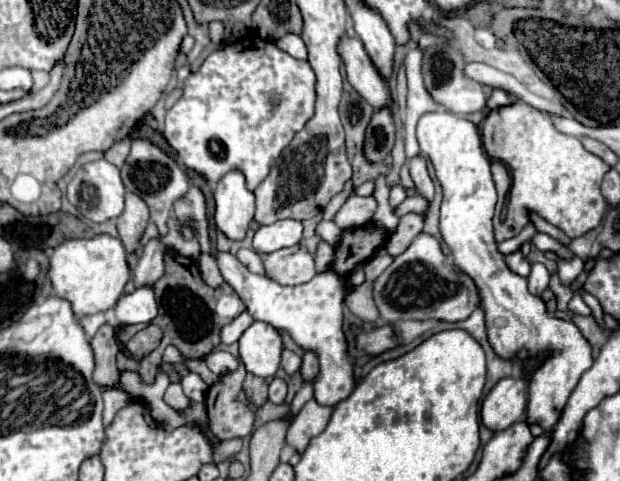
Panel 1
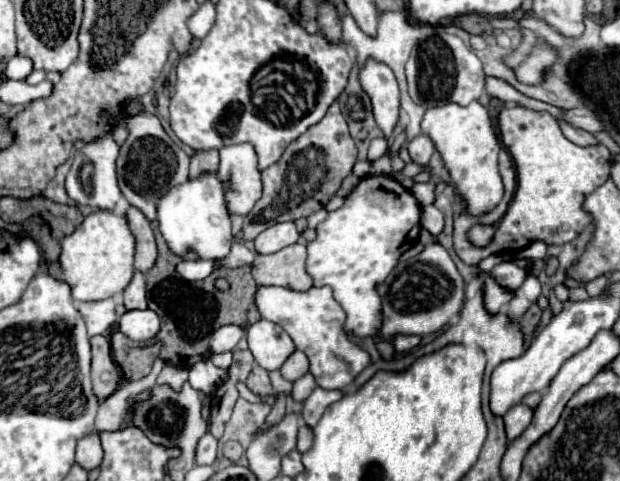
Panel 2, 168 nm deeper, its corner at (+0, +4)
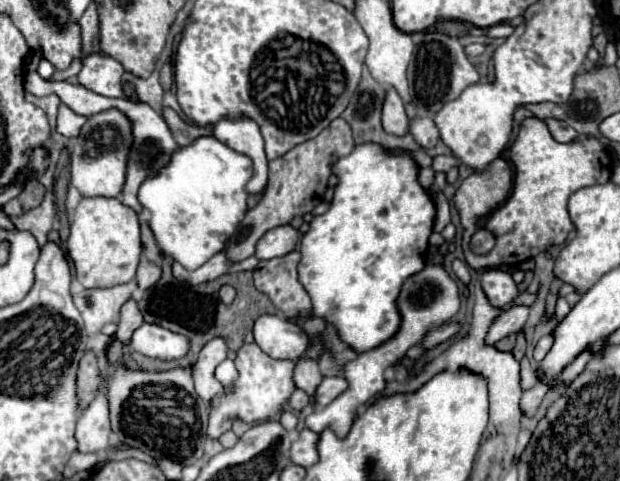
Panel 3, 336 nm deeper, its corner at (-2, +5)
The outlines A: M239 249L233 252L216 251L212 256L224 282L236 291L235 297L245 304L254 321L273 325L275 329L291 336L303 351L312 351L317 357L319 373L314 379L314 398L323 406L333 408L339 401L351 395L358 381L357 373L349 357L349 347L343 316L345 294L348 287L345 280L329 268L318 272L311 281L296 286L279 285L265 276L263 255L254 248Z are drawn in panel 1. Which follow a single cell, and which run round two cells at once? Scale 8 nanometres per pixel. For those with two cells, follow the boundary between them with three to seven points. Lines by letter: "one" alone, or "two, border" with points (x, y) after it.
A: two, border (234, 252), (235, 256), (249, 270), (263, 275)

